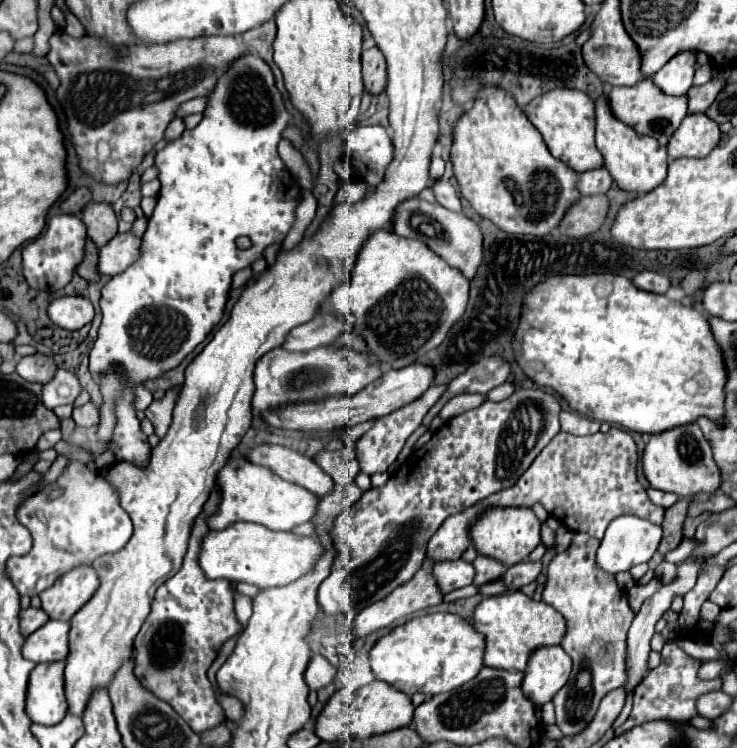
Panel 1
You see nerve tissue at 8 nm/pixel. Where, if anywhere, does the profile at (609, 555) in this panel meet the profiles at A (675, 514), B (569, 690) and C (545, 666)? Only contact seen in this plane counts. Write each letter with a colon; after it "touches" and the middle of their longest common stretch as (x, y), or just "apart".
A: touches (661, 536)
B: touches (595, 563)
C: apart

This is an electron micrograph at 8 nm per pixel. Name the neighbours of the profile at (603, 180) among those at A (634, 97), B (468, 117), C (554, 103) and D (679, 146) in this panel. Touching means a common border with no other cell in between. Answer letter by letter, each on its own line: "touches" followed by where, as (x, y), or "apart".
A: apart
B: touches (576, 186)
C: touches (591, 169)
D: apart

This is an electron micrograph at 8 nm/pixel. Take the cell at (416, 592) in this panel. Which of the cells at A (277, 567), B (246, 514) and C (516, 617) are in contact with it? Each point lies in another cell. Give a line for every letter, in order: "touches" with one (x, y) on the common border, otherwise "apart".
A: apart
B: apart
C: apart

